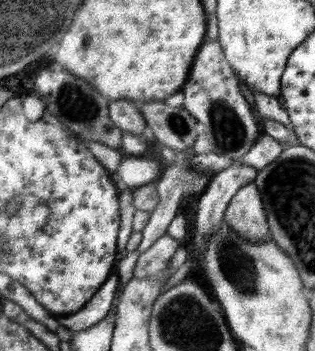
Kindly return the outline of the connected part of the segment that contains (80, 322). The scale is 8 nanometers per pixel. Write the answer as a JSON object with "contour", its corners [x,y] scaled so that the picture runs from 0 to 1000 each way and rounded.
{"contour":[[[356,778],[343,798],[308,823],[276,869],[235,895],[190,897],[181,903],[184,920],[225,943],[260,943],[317,920],[317,912],[337,906],[337,895],[356,883],[362,835],[375,823],[375,812],[378,789],[368,778]]]}

